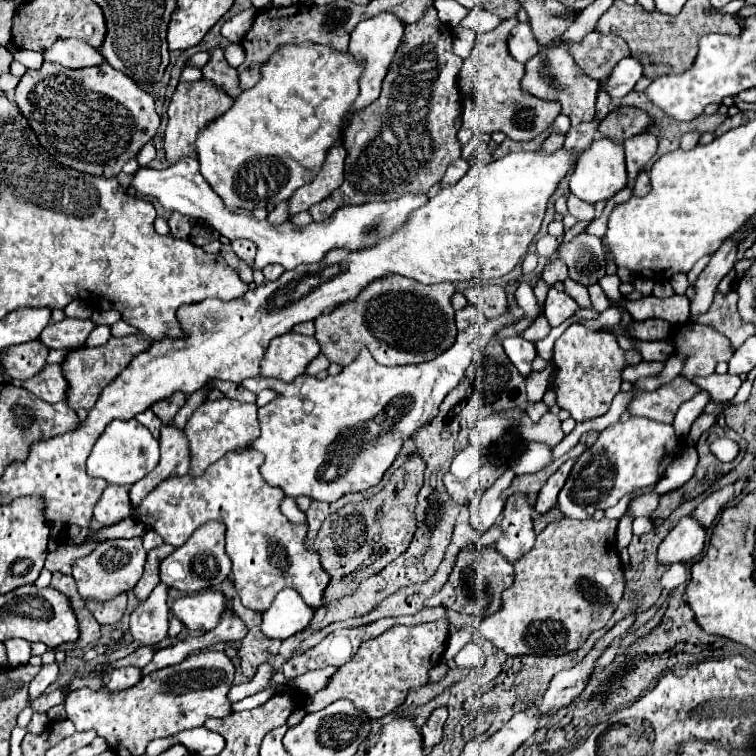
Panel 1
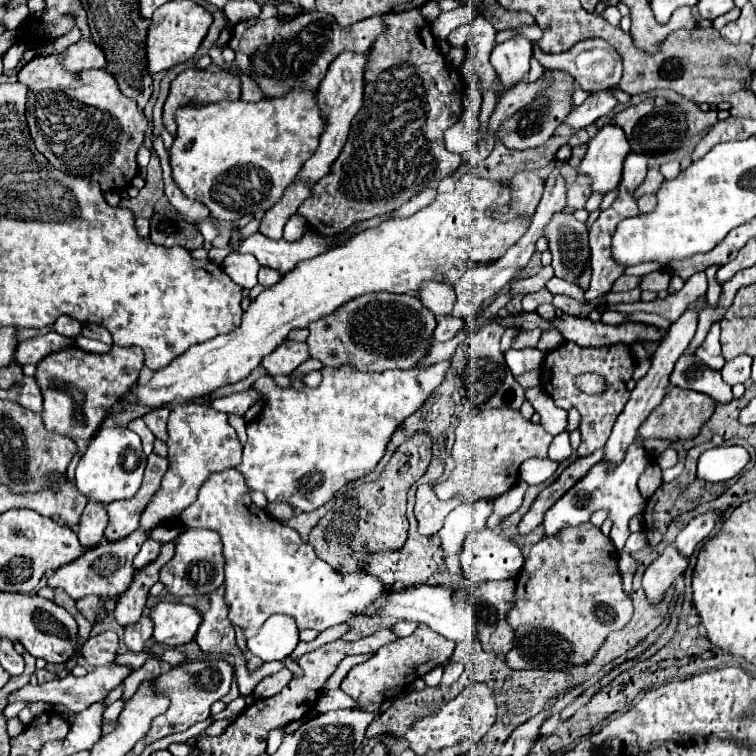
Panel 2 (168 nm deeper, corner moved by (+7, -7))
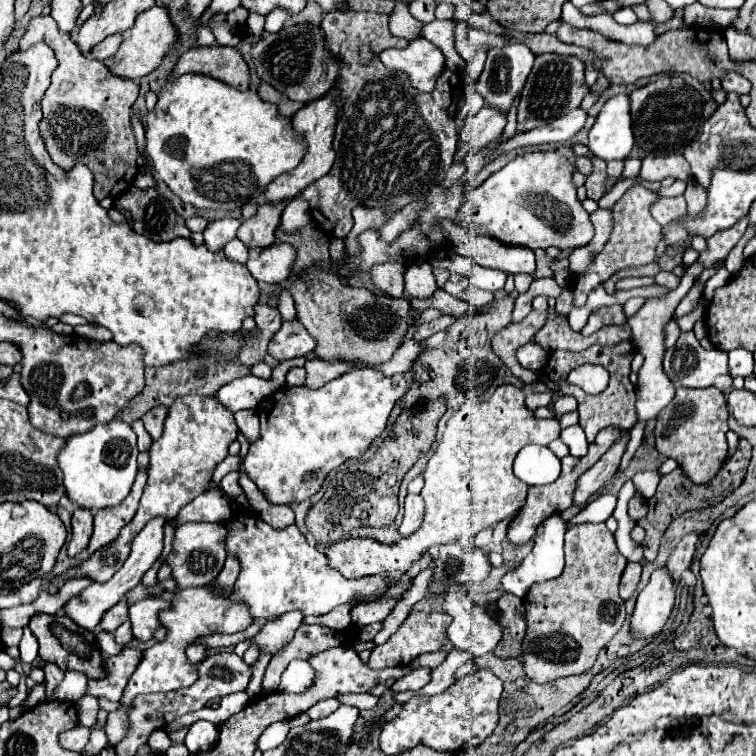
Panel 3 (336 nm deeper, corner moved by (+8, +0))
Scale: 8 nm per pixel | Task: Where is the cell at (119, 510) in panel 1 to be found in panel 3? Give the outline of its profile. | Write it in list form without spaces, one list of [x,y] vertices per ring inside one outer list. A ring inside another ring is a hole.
[[[76,509],[72,515],[72,541],[68,545],[68,555],[78,555],[88,547],[92,537],[92,521],[94,513],[90,509]]]

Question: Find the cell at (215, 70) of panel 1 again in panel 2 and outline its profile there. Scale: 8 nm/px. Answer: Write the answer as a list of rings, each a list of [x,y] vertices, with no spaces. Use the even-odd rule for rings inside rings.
[[[239,74],[239,76],[241,76],[241,88],[243,88],[241,100],[245,100],[245,102],[259,102],[259,100],[267,98],[267,96],[261,92],[261,88],[259,88],[249,76],[245,76],[245,74]]]

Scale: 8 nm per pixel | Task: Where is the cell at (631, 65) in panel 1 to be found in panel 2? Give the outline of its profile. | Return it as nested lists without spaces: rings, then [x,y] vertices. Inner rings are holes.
[[[601,90],[601,92],[595,92],[591,94],[581,106],[573,108],[571,114],[563,120],[563,126],[567,130],[581,130],[581,128],[587,128],[591,126],[597,118],[609,114],[613,108],[617,106],[617,100],[611,92],[607,90]]]

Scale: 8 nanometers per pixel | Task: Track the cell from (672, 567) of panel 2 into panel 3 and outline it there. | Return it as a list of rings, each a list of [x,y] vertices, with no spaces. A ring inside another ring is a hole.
[[[656,567],[648,585],[640,591],[632,615],[632,633],[640,637],[656,635],[674,607],[674,581],[668,567]]]

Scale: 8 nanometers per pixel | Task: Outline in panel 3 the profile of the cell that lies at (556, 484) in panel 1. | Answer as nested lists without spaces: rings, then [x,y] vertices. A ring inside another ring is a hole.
[[[616,427],[602,429],[602,431],[596,435],[596,441],[590,445],[590,451],[588,451],[584,457],[572,457],[572,455],[562,457],[562,473],[560,473],[560,477],[558,477],[554,483],[542,485],[542,487],[538,487],[538,485],[536,485],[536,487],[530,487],[530,489],[528,489],[526,505],[520,509],[520,513],[518,513],[518,515],[512,519],[512,523],[510,523],[510,529],[508,529],[510,541],[516,543],[516,545],[530,541],[530,539],[534,537],[534,533],[536,533],[536,527],[538,527],[550,513],[554,513],[554,511],[564,511],[564,509],[572,507],[572,497],[574,497],[574,489],[576,489],[578,477],[580,477],[584,471],[588,471],[588,469],[602,457],[602,453],[608,451],[608,447],[620,437],[620,433],[622,433],[622,431],[616,429]]]

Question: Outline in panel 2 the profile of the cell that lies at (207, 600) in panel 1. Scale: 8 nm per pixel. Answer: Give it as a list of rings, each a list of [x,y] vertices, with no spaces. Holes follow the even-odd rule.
[[[159,602],[147,616],[153,622],[153,640],[173,648],[191,642],[201,624],[201,614],[193,606],[179,602]]]

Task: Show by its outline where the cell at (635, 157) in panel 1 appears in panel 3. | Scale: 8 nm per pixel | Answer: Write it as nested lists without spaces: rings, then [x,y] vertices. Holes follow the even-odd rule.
[[[642,185],[630,187],[622,199],[612,207],[612,233],[604,249],[592,259],[592,265],[584,275],[580,275],[574,281],[574,305],[584,305],[588,291],[596,289],[596,285],[602,285],[606,279],[610,279],[616,271],[626,269],[626,267],[636,267],[636,265],[646,265],[656,259],[656,245],[662,239],[662,227],[656,223],[650,215],[650,205],[656,201],[656,193],[648,191]]]

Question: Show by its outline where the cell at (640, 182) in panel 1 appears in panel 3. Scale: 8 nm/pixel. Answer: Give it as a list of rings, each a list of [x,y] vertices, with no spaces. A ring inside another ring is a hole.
[[[682,195],[680,197],[658,197],[652,203],[650,213],[660,225],[666,227],[670,221],[674,221],[686,213],[686,201]]]

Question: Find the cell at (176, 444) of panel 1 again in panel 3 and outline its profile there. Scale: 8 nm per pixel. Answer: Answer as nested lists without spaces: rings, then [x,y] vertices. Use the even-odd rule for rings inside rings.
[[[140,469],[134,485],[132,485],[132,491],[130,495],[116,507],[112,509],[100,509],[96,511],[96,527],[94,527],[94,533],[92,533],[92,539],[90,539],[90,545],[88,545],[88,553],[94,553],[96,549],[104,547],[106,543],[114,541],[120,533],[120,529],[134,517],[136,509],[138,509],[138,501],[144,493],[144,485],[148,481],[148,469]]]

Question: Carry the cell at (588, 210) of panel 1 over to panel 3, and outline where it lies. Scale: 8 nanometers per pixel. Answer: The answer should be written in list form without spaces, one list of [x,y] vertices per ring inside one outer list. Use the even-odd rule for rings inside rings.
[[[610,161],[608,163],[608,179],[606,179],[606,187],[608,189],[612,189],[614,185],[616,185],[616,181],[618,181],[618,177],[620,177],[620,173],[622,173],[622,167],[624,167],[624,163],[620,163],[620,161]]]

